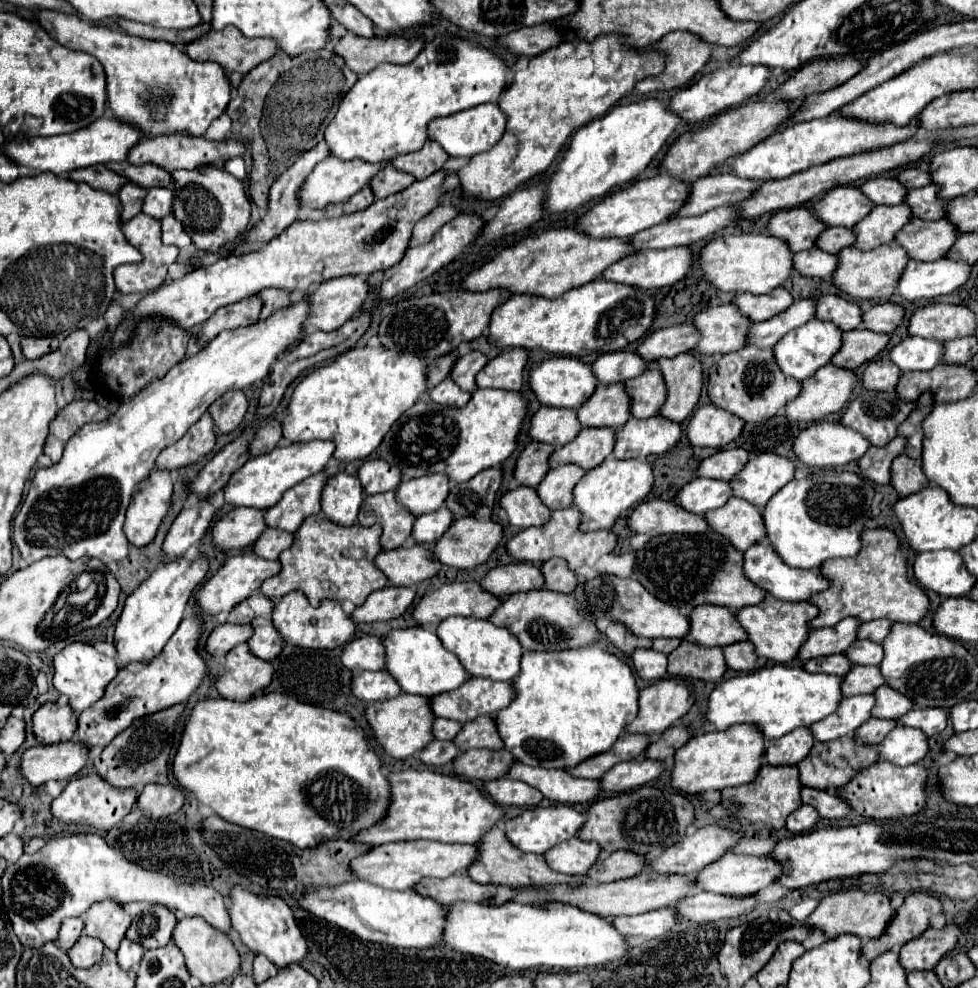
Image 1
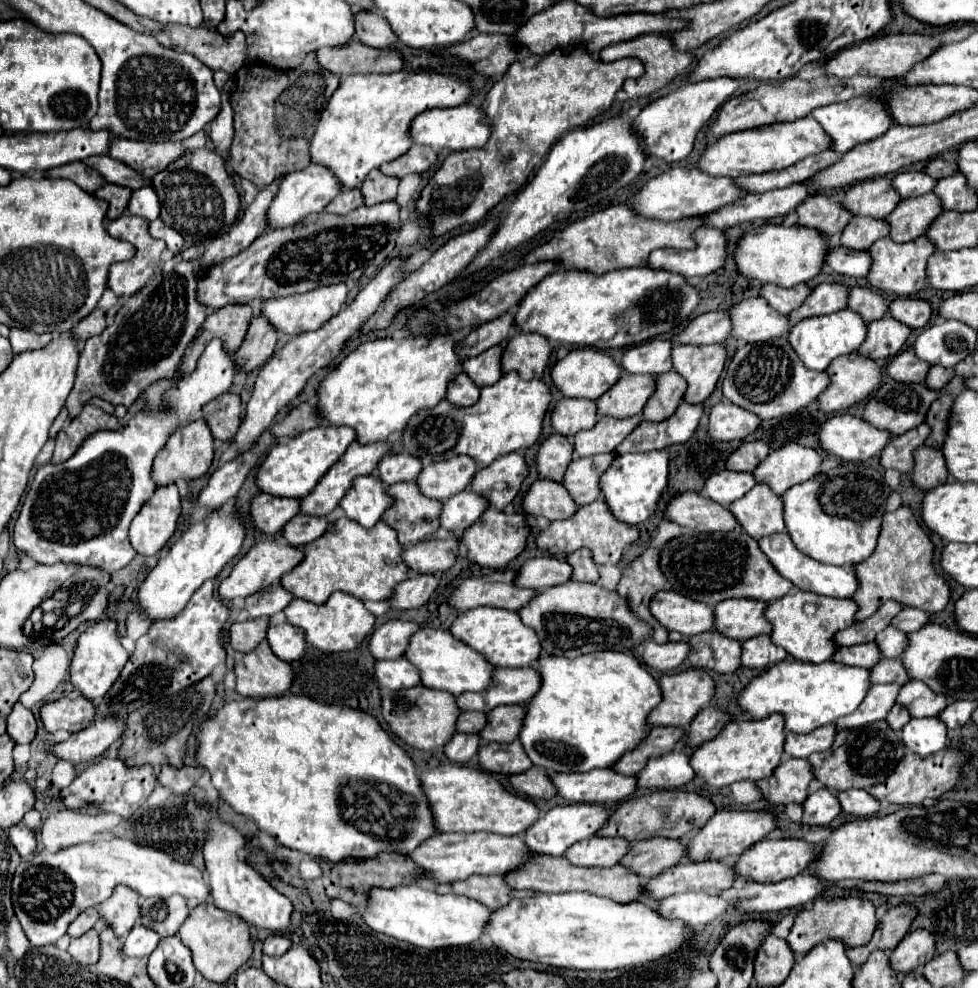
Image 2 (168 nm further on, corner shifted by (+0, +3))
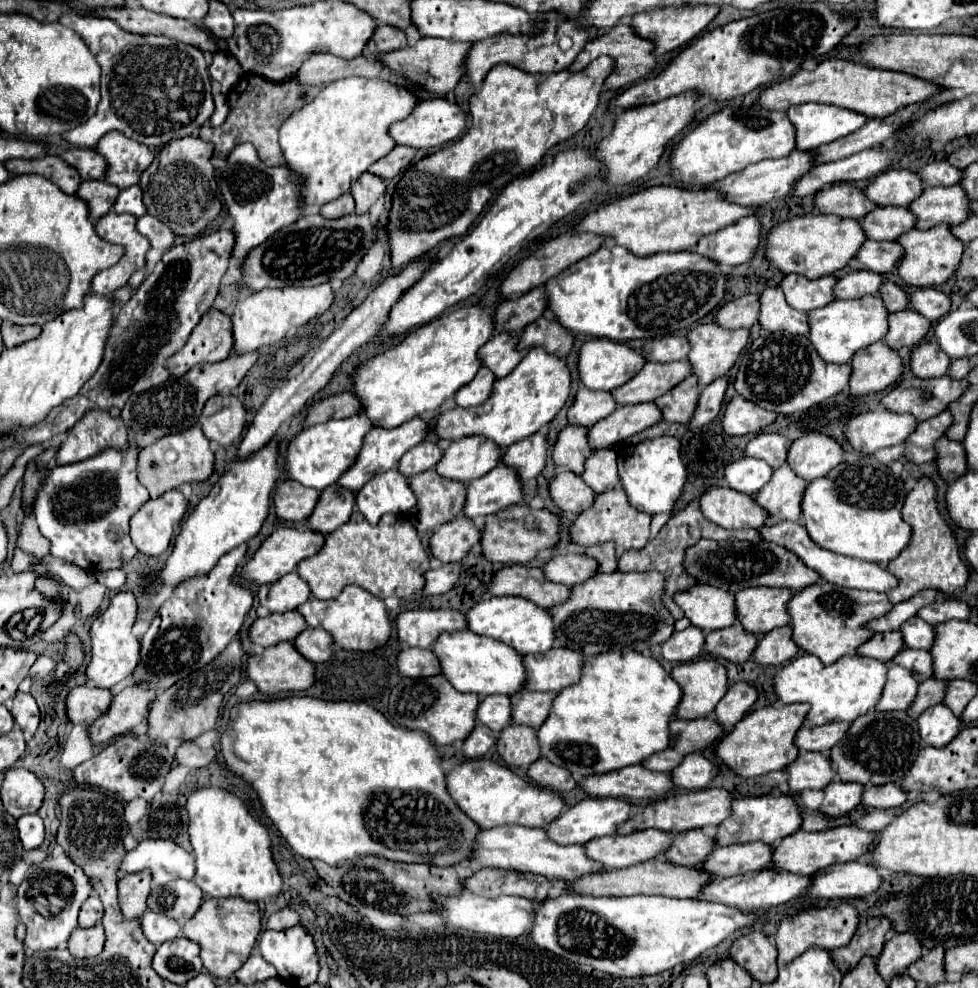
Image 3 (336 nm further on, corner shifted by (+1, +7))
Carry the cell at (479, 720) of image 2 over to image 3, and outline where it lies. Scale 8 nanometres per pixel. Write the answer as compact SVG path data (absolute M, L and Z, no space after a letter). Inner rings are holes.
M501 694L485 696L477 706L477 722L491 728L493 732L501 732L507 724L511 724L509 698Z

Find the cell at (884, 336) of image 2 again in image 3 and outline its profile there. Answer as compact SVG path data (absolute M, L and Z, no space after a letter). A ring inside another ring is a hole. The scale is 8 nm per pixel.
M905 308L901 312L889 314L889 330L883 338L883 342L891 350L901 348L913 348L929 330L931 322L927 322L921 314Z

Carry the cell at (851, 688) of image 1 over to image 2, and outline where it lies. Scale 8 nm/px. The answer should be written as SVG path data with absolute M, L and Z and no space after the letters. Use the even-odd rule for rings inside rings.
M882 658L872 670L870 670L870 678L872 678L872 684L878 684L878 682L896 682L896 684L906 684L910 682L910 674L906 672L904 664L900 658Z

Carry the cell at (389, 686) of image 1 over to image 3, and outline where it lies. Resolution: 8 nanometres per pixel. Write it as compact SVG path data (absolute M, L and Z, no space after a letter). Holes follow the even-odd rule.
M403 648L397 654L397 670L407 678L427 678L439 674L437 658L433 652L421 648Z

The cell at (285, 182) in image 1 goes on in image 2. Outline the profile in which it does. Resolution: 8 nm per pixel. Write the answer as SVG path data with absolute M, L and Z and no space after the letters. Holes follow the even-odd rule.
M276 178L270 186L258 192L256 200L244 210L244 214L230 226L226 234L206 240L202 244L190 246L188 250L166 260L154 272L152 280L146 282L142 290L138 290L134 296L130 296L124 302L114 322L106 326L102 334L86 340L82 356L80 356L78 378L76 378L74 390L70 392L66 400L68 420L72 420L72 416L78 416L78 412L90 398L98 396L110 402L112 406L118 406L118 404L132 406L134 400L152 382L160 378L176 376L176 366L180 364L186 346L194 340L198 328L208 316L208 308L200 304L196 298L200 274L206 268L212 268L220 264L222 260L228 260L236 256L238 252L246 250L260 234L264 234L266 210L278 190L278 184L276 184L278 180L280 178Z

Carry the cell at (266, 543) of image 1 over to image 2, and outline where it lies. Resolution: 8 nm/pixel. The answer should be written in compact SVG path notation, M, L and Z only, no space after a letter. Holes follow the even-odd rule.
M298 514L294 516L282 530L284 538L294 544L294 546L306 546L310 544L314 538L320 538L326 530L328 530L330 522L324 516L306 516L306 514Z

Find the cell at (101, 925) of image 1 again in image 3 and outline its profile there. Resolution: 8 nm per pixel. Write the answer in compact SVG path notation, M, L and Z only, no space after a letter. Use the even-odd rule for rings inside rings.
M149 872L125 874L119 878L119 906L127 920L141 918L145 912L145 900L151 892Z

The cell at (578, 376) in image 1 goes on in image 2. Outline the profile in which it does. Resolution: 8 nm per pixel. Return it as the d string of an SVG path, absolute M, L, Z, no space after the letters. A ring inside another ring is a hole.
M576 348L566 358L558 360L556 366L552 368L552 380L564 396L590 398L590 400L598 400L606 390L610 390L618 382L620 374L622 374L620 364L608 354L594 348Z

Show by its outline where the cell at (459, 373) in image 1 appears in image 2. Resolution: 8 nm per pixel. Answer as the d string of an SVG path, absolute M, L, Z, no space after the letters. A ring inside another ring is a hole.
M492 346L490 350L478 354L476 358L464 360L464 370L478 386L490 386L502 378L500 358L502 358L502 346Z

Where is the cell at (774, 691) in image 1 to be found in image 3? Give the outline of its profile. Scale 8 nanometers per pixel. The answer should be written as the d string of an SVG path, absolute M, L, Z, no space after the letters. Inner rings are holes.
M801 654L787 662L773 678L773 692L777 700L783 704L805 702L811 706L807 712L807 722L813 726L821 726L827 722L845 721L852 723L857 716L873 710L877 700L881 698L881 690L885 686L887 664L875 658L863 656L843 656L841 660L825 666L817 656Z

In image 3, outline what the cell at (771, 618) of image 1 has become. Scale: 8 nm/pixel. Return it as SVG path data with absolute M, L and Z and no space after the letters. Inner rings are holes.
M819 580L799 592L787 604L787 614L791 618L793 642L807 654L817 656L825 664L833 664L833 660L855 654L855 648L861 646L865 640L873 636L873 632L865 632L863 624L869 620L883 616L891 604L883 592L869 592L869 590L847 590L847 588L833 588L833 584L825 584Z

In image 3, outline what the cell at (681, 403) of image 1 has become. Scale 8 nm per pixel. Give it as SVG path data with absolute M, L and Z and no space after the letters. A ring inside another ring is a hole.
M707 322L707 324L699 324L699 326L693 326L687 334L687 340L691 344L691 350L687 354L687 360L691 364L691 370L693 374L699 378L699 386L705 388L707 384L711 384L713 380L725 376L729 372L729 368L735 364L735 360L739 358L741 350L745 348L747 344L747 338L749 338L749 330L747 328L739 328L739 330L723 330L723 328L717 328L715 324Z

